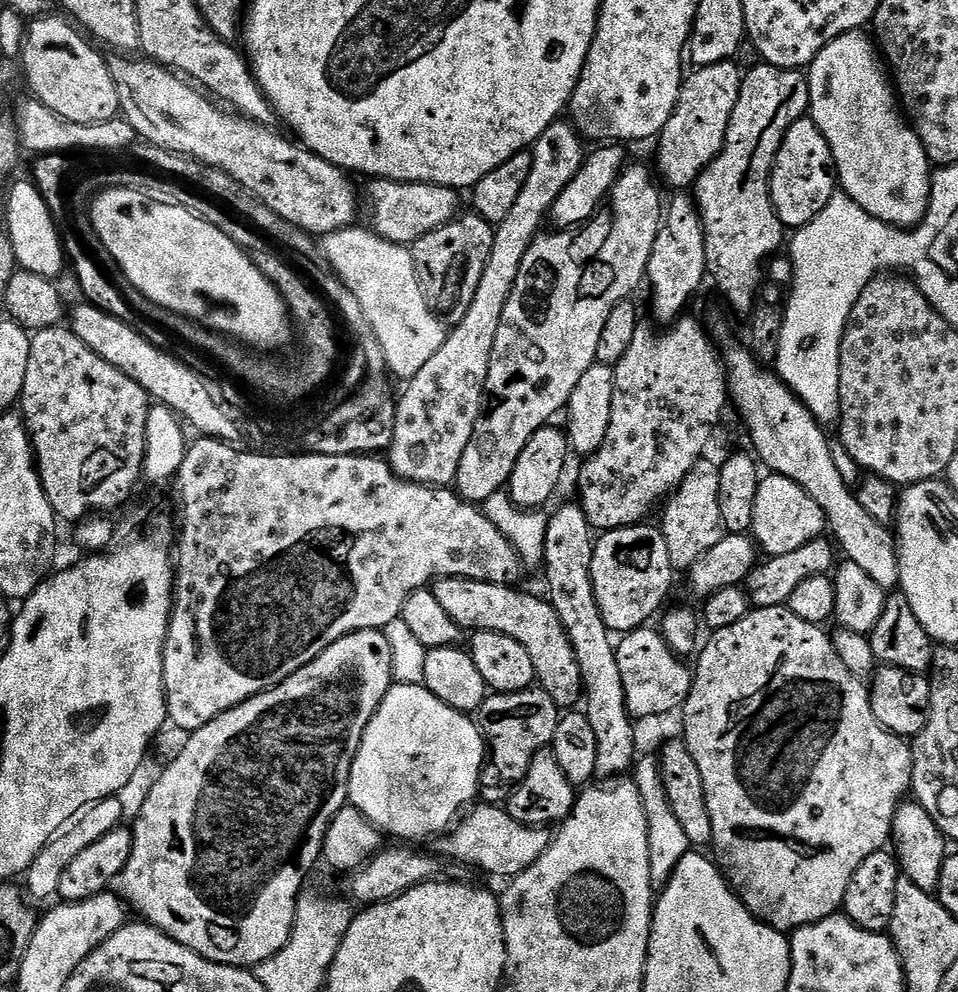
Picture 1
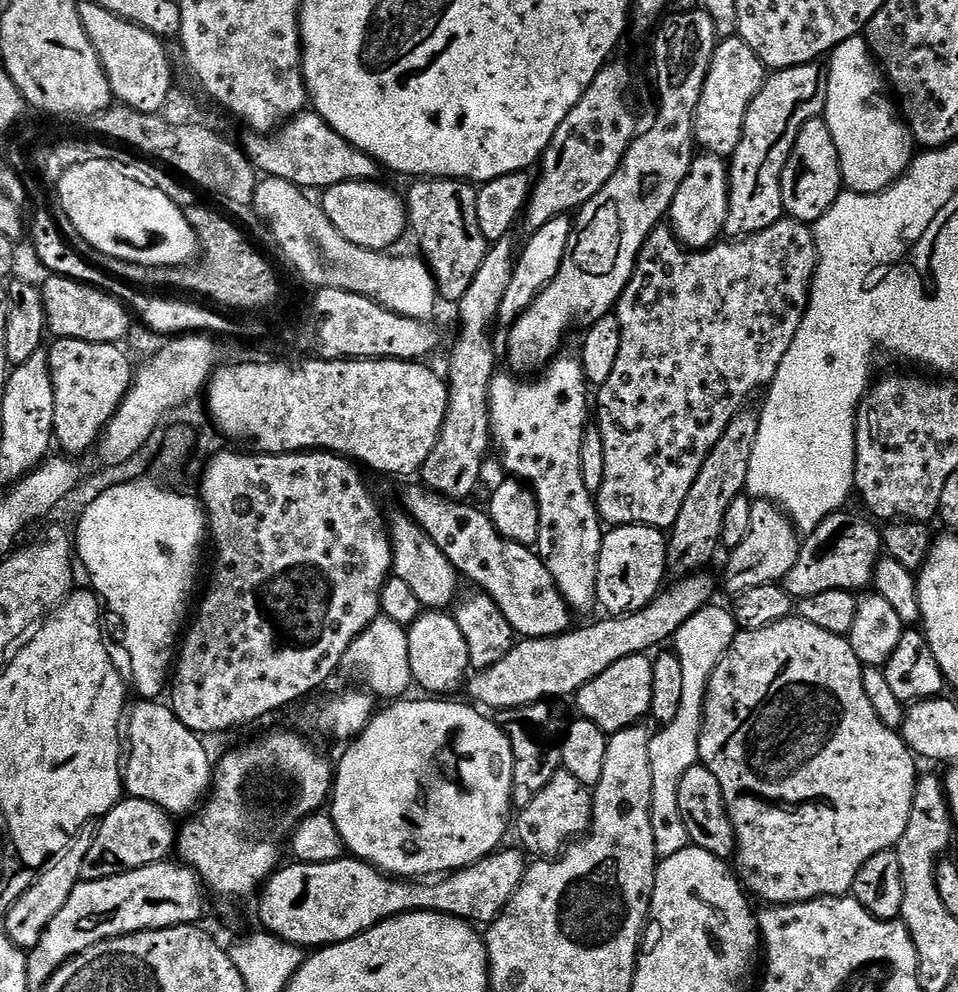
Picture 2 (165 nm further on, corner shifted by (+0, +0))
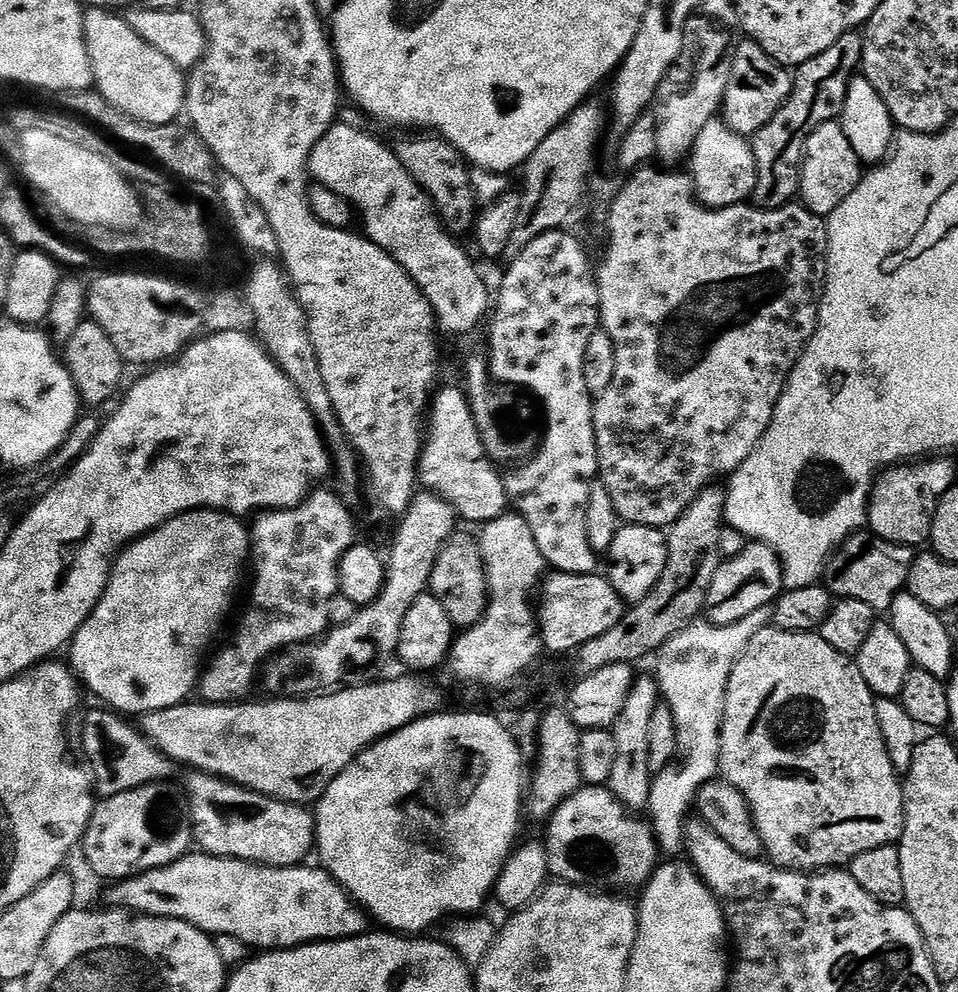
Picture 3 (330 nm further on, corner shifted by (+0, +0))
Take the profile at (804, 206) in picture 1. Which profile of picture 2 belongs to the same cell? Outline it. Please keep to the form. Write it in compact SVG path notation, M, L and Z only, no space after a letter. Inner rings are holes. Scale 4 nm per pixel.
M823 118L806 122L802 130L798 130L798 138L794 142L794 150L786 162L786 170L780 175L782 182L782 202L784 211L793 220L812 226L817 220L836 204L842 195L844 179L838 158L838 146L834 146L834 138L830 135L830 126Z

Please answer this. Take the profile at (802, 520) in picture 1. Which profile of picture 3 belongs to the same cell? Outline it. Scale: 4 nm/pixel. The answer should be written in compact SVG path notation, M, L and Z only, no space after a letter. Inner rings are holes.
M750 542L742 554L724 560L720 569L714 574L714 582L710 582L710 590L706 594L706 602L702 613L709 625L721 628L730 626L746 614L754 614L754 610L762 610L775 604L784 587L784 566L780 563L780 555L769 544Z

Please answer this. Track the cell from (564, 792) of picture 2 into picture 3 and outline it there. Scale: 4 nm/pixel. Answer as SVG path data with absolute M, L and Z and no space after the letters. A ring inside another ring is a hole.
M582 786L577 792L570 794L546 821L548 829L542 835L544 849L548 852L549 873L557 881L579 884L586 889L593 887L592 880L597 880L600 883L597 885L604 890L643 889L658 867L658 849L651 823L647 819L635 820L632 816L635 815L616 799L612 789L607 786Z

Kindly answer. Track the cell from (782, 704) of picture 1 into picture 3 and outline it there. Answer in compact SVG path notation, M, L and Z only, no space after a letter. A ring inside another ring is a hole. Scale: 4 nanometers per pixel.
M775 626L763 628L761 632L754 634L743 654L736 659L724 699L724 721L720 724L719 775L746 798L752 811L752 821L762 838L764 856L777 868L785 868L791 872L822 872L851 865L858 854L866 854L866 850L878 850L878 846L896 844L899 841L904 829L904 790L901 777L890 762L886 742L882 742L882 734L878 730L876 701L877 697L873 696L870 686L866 686L866 678L862 678L855 659L834 650L830 642L814 632L787 632Z

